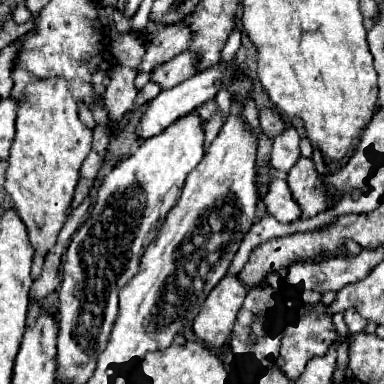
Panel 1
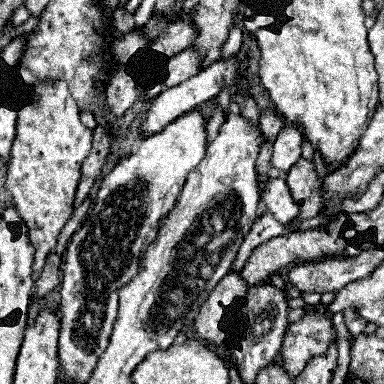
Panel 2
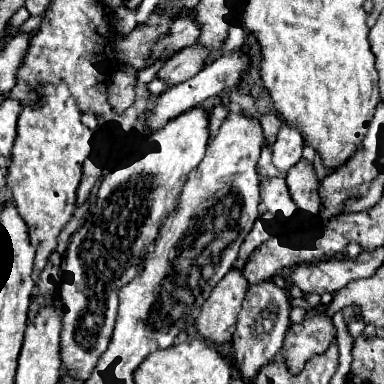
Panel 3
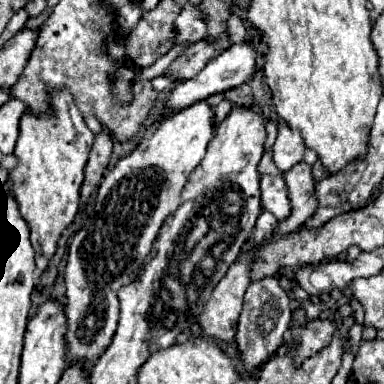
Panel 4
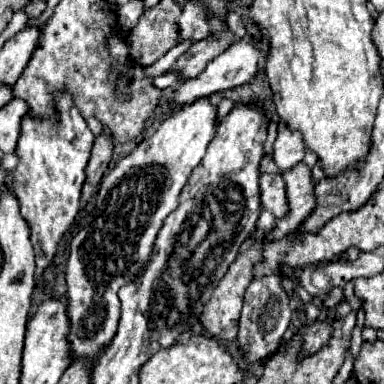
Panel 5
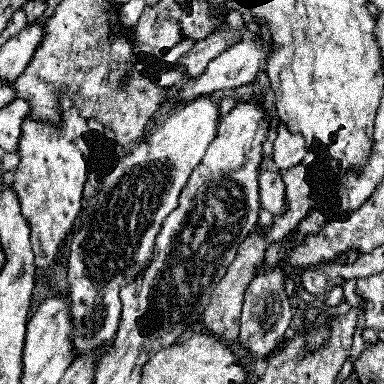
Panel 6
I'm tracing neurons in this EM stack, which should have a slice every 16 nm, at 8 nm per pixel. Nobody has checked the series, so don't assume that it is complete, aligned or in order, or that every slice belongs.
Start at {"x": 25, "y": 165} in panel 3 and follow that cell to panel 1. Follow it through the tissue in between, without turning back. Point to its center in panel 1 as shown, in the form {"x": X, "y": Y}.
{"x": 44, "y": 165}

